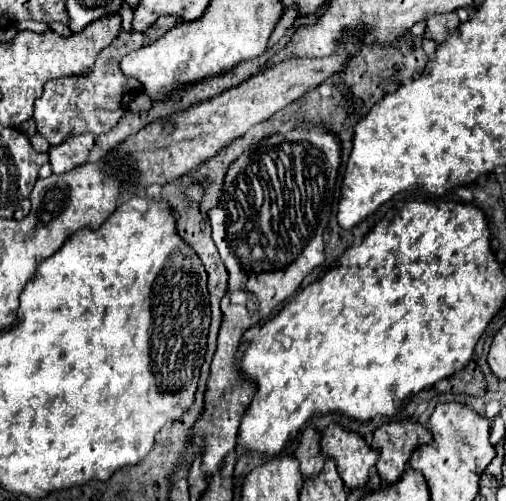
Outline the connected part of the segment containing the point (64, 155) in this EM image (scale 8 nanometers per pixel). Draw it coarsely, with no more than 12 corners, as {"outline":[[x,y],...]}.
{"outline":[[69,136],[49,150],[53,174],[87,162],[93,136]]}

